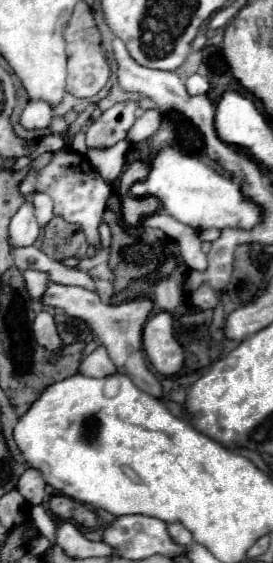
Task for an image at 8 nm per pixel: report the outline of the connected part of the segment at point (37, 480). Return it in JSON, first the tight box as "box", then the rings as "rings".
{"box":[18,469,44,505],"rings":[[[26,469],[26,473],[18,479],[18,491],[24,495],[24,499],[32,505],[36,503],[42,503],[42,497],[44,497],[44,479],[42,475],[36,471],[36,469]]]}

